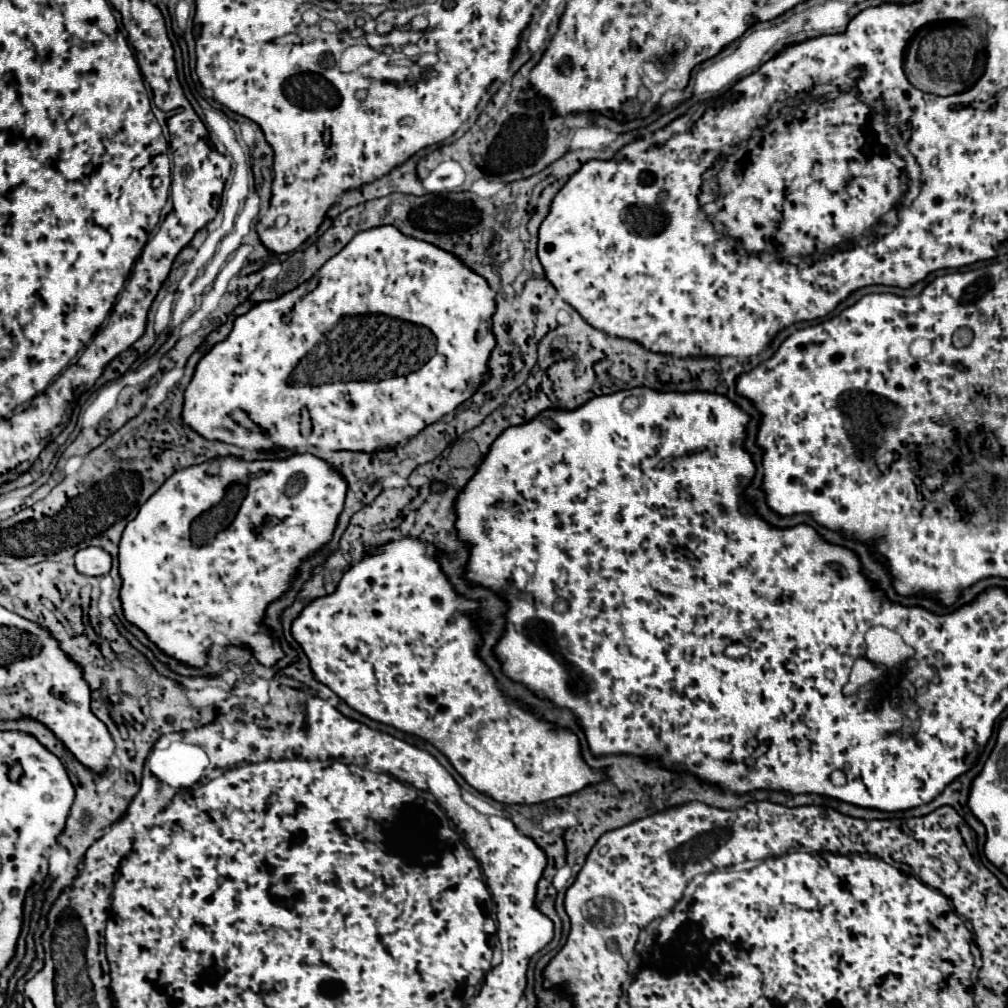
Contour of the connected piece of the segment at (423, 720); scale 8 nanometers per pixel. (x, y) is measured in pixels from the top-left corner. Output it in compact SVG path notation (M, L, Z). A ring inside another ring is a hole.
M397 540L397 542L389 542L377 550L373 550L369 556L365 556L359 564L355 564L351 570L347 570L337 586L337 590L331 596L323 596L313 600L301 614L299 618L293 622L291 632L293 638L301 644L301 648L305 650L305 654L311 660L311 670L315 674L315 678L319 682L323 682L325 686L329 686L341 700L345 700L353 710L369 716L371 720L389 724L401 732L409 732L415 734L427 742L431 742L441 754L445 754L449 758L449 762L453 764L453 768L465 778L467 784L471 784L475 790L491 796L497 802L503 804L539 804L539 802L547 802L565 794L573 794L589 784L601 782L605 778L603 772L599 770L591 770L579 756L579 740L575 734L571 732L557 732L553 730L551 724L545 724L539 720L539 716L525 712L521 706L517 706L515 702L511 702L509 698L505 698L495 682L495 678L489 674L487 666L477 658L477 646L481 644L481 636L475 630L475 626L469 622L467 614L473 612L477 608L477 602L473 600L463 600L455 594L453 586L449 584L449 580L445 578L445 574L439 570L439 564L433 560L437 552L427 550L425 542L419 540Z

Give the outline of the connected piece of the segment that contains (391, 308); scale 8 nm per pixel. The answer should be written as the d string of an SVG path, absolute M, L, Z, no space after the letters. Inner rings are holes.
M377 226L373 230L363 230L361 234L355 234L355 238L331 260L327 260L321 270L309 280L297 286L297 290L291 290L289 294L283 294L281 298L273 302L261 302L253 306L247 314L239 316L233 324L231 334L213 346L197 364L193 380L189 382L185 390L185 402L183 402L183 422L191 428L197 430L203 438L209 440L219 440L219 442L229 442L233 446L245 448L245 450L257 450L257 452L271 452L271 450L295 450L299 446L311 444L303 434L301 434L301 408L309 408L309 414L313 418L313 432L315 432L315 446L323 450L351 450L351 452L367 452L373 454L377 450L393 450L393 446L405 446L413 436L417 436L423 428L431 426L433 422L439 422L445 418L445 414L451 414L461 402L471 398L479 388L481 382L489 376L485 370L489 370L489 354L493 352L495 338L491 330L493 322L493 310L497 308L495 304L495 290L481 278L479 274L473 274L461 258L453 258L447 250L441 250L439 246L429 246L429 242L421 242L417 238L405 238L395 226ZM345 316L387 316L395 320L405 320L413 328L411 330L391 330L387 324L389 322L379 322L381 330L359 330L359 322L345 322ZM233 410L243 410L253 424L257 424L263 432L249 432L243 426L239 426L229 414Z

